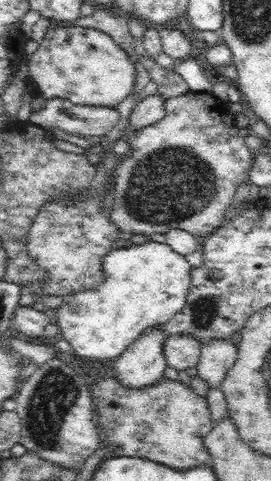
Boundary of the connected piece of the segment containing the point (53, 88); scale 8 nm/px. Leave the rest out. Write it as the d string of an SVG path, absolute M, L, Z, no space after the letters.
M64 26L48 29L39 41L37 50L27 58L29 68L30 93L40 95L46 101L52 98L67 99L74 104L88 104L96 107L117 107L133 92L136 68L128 53L116 44L105 32L84 26Z

